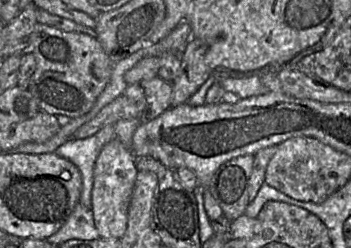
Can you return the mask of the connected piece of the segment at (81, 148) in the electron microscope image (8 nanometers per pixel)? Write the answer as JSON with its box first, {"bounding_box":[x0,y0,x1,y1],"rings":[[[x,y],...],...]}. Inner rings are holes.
{"bounding_box":[54,124,115,207],"rings":[[[111,124],[85,139],[69,138],[54,151],[58,156],[71,161],[79,169],[82,178],[79,204],[84,207],[91,206],[95,161],[102,148],[114,137],[115,127],[114,124]]]}

